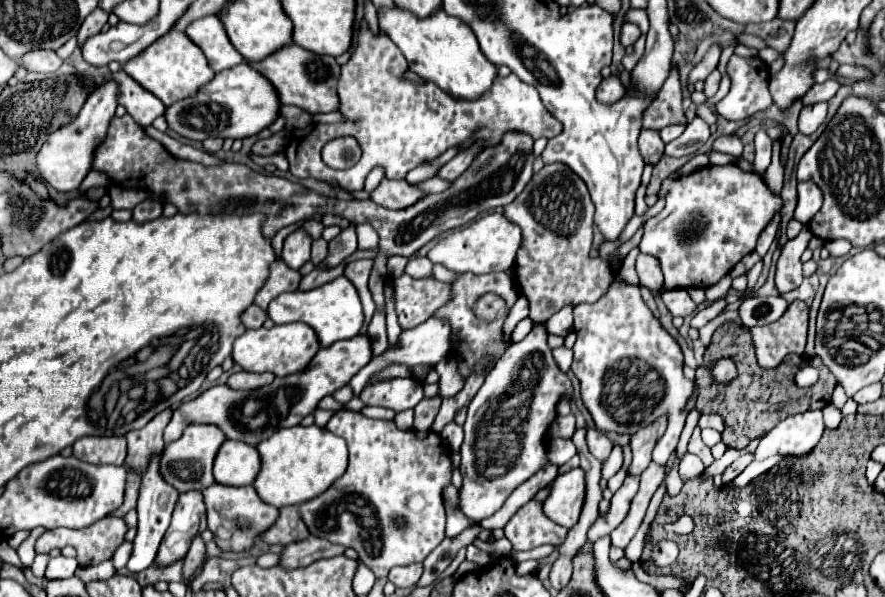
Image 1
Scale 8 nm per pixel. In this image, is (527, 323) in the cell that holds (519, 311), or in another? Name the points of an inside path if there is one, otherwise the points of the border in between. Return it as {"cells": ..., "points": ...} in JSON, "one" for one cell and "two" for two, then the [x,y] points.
{"cells":"two","points":[[509,338],[517,324],[521,320],[524,320],[527,316],[529,316]]}

